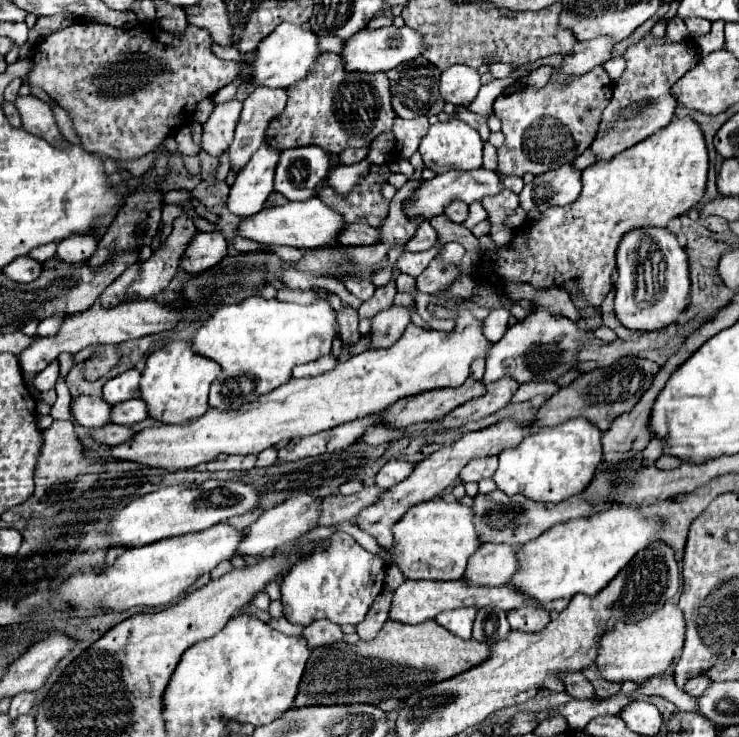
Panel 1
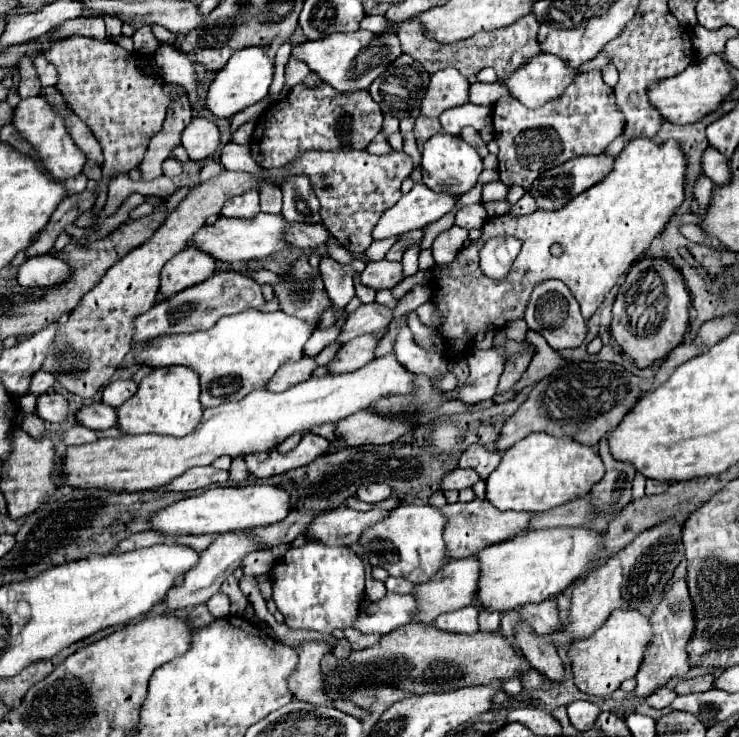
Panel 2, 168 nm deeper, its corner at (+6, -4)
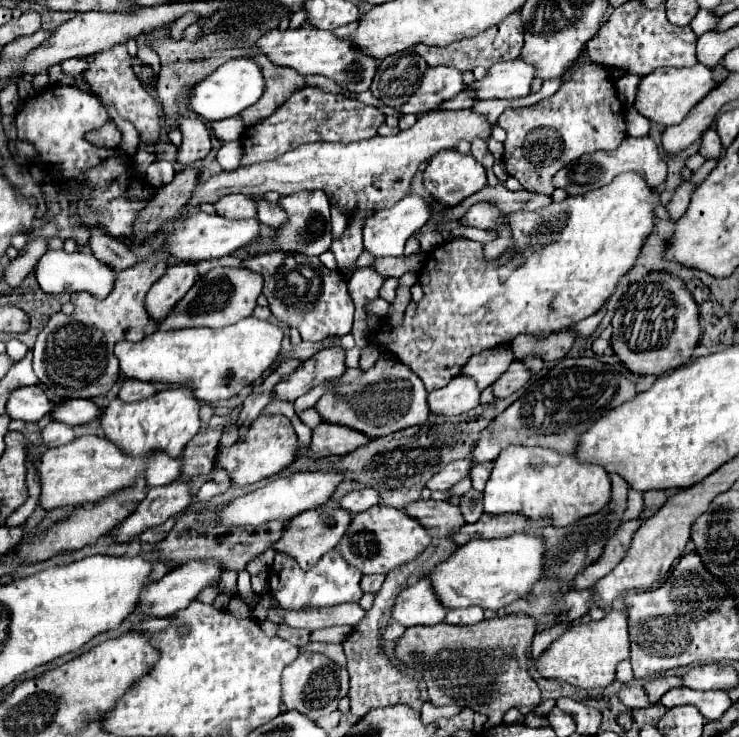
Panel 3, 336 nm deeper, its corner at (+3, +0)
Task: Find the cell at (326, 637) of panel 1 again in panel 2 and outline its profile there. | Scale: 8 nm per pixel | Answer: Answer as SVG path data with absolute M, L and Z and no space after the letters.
M311 640L303 642L295 650L299 654L299 664L289 680L291 692L295 694L295 698L311 704L329 704L327 696L323 696L323 676L319 670L319 662L329 652L329 644Z

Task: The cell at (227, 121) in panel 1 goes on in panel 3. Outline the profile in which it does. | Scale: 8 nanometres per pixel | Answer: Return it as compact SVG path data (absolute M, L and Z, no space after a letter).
M178 116L178 126L182 130L182 144L176 152L176 160L184 166L204 160L212 148L212 136L200 118Z

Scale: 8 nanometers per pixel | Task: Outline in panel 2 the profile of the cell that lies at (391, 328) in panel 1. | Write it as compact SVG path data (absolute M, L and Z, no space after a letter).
M365 334L345 342L337 356L329 362L329 372L351 372L375 360L375 348L379 340L381 338L377 334Z

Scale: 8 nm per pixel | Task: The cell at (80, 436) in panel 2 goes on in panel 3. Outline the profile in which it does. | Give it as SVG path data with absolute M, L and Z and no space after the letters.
M50 422L44 430L42 430L42 438L40 442L48 448L54 448L54 446L62 446L62 444L68 444L74 440L74 430L66 424L60 424L60 422Z

